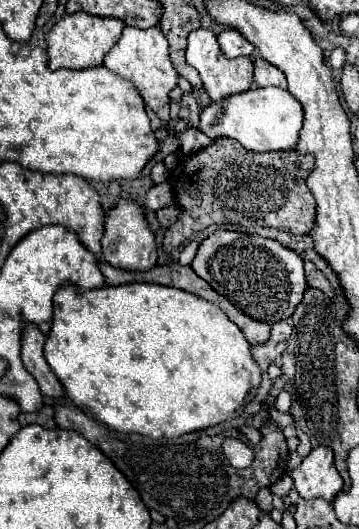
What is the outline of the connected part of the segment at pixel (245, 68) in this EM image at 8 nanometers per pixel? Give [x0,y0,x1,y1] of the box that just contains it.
[187,28,253,102]

